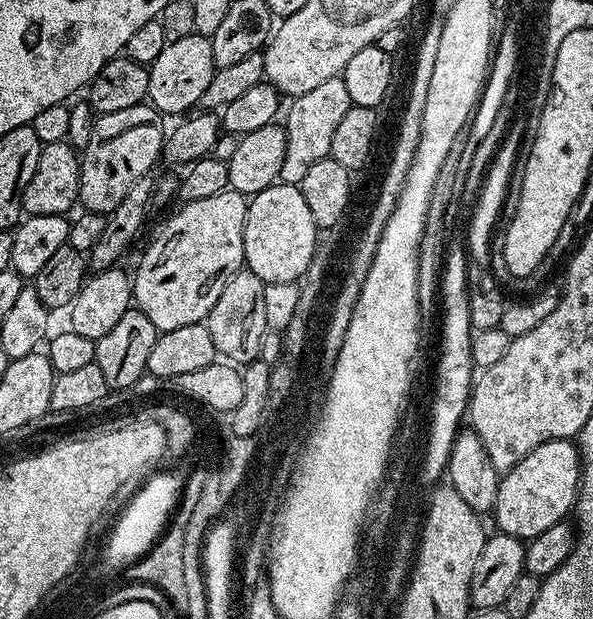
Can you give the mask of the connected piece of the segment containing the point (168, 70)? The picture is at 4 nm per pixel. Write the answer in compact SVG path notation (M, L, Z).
M192 33L187 35L187 39L175 39L166 43L163 51L159 51L159 59L155 59L152 65L148 66L148 71L148 104L162 115L188 114L190 110L200 104L203 91L207 91L207 86L211 84L215 72L210 38Z

